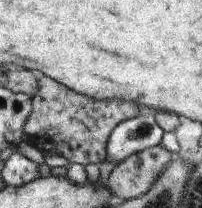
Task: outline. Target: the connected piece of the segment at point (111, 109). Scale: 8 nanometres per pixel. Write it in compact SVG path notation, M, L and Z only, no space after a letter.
M39 74L39 92L33 98L33 112L26 124L26 140L42 152L57 151L72 163L91 164L108 156L108 142L119 124L137 118L140 106L119 99L94 99L71 90L54 78Z

